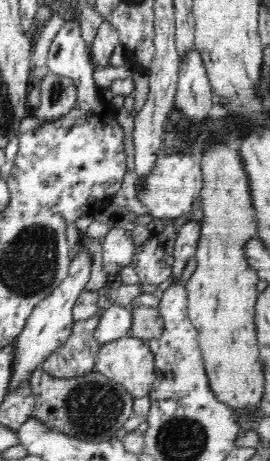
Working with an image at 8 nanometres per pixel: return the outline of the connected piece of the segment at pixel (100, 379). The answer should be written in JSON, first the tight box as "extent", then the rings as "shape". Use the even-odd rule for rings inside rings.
{"extent":[29,365,134,442],"shape":[[[40,365],[32,372],[29,386],[35,397],[33,417],[55,432],[80,441],[101,442],[113,439],[116,431],[134,415],[134,397],[122,384],[100,372],[92,371],[75,378],[56,378],[46,373]]]}

